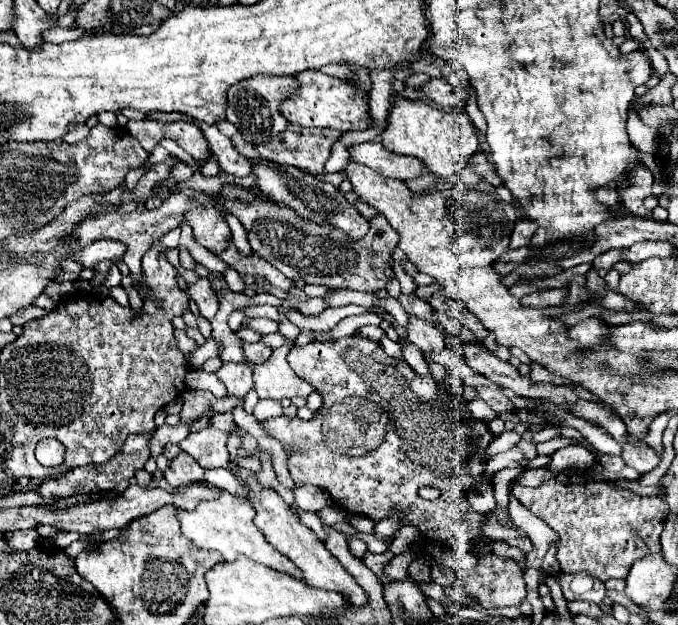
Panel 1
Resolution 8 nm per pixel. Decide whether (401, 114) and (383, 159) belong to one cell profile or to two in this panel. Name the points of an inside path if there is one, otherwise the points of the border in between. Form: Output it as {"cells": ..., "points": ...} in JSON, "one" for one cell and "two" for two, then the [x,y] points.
{"cells":"two","points":[[378,139],[388,151],[396,153],[396,155],[416,157],[416,159],[422,161],[426,168],[426,174]]}

